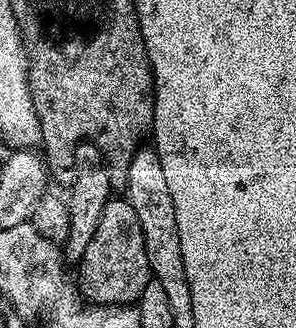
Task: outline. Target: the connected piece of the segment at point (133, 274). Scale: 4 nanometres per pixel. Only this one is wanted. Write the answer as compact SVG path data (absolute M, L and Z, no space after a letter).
M110 199L106 203L91 243L87 244L79 262L79 268L79 288L86 301L95 305L133 305L140 301L151 274L143 230L128 200Z

